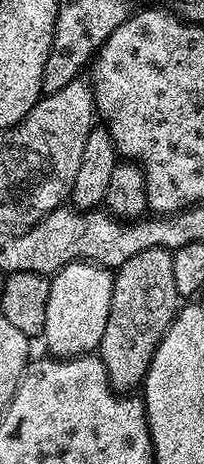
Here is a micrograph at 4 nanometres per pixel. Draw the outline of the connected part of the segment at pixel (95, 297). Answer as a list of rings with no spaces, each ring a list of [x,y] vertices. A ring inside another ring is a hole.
[[[69,263],[68,266],[60,268],[55,271],[52,278],[50,279],[50,296],[48,297],[48,318],[44,321],[44,329],[41,333],[41,338],[46,339],[46,347],[51,356],[60,359],[73,359],[75,355],[88,355],[99,350],[101,345],[101,338],[104,335],[105,325],[108,323],[109,306],[112,302],[112,291],[113,291],[114,275],[111,274],[107,268],[98,267],[95,263]]]

